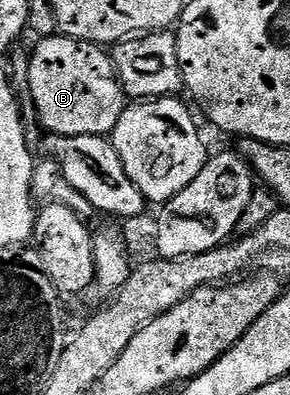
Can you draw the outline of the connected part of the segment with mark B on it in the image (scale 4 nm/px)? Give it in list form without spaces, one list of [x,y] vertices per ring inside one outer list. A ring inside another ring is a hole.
[[[54,36],[36,44],[29,56],[27,91],[46,131],[63,136],[112,135],[127,105],[112,57],[102,47],[77,38]]]

